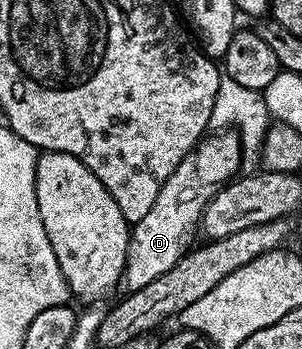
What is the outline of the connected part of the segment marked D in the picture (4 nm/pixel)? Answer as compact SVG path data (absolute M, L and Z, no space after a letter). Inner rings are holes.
M233 129L207 134L192 154L180 161L168 181L164 181L160 197L156 197L156 205L152 205L152 209L139 223L133 224L124 276L125 286L128 285L130 291L148 285L148 281L156 281L156 277L164 277L164 273L168 273L168 269L172 269L172 265L176 265L176 261L180 261L180 257L191 250L189 235L199 230L208 201L239 174L241 167L242 142Z

